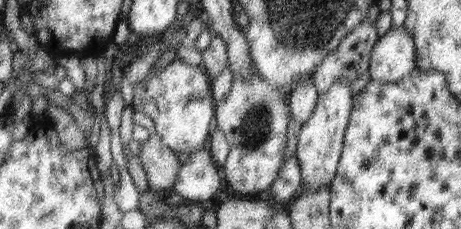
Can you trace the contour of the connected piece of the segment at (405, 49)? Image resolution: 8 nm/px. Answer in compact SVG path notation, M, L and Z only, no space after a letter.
M404 26L393 28L373 48L370 79L398 82L417 67L417 47L413 33Z

